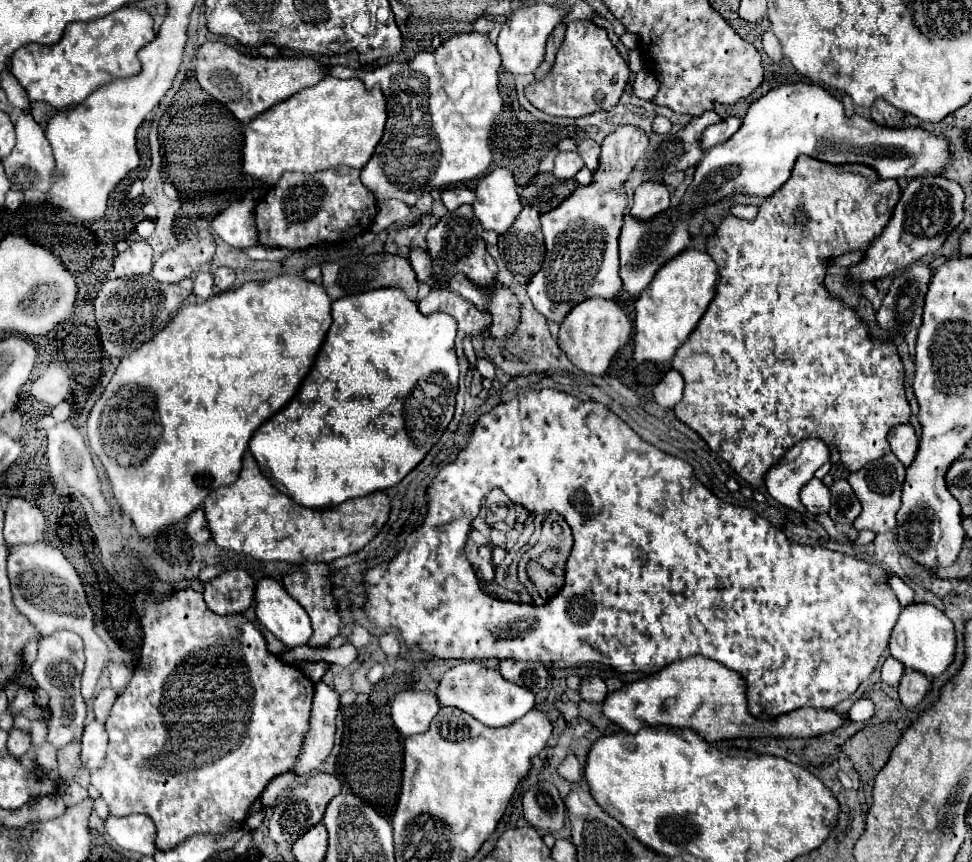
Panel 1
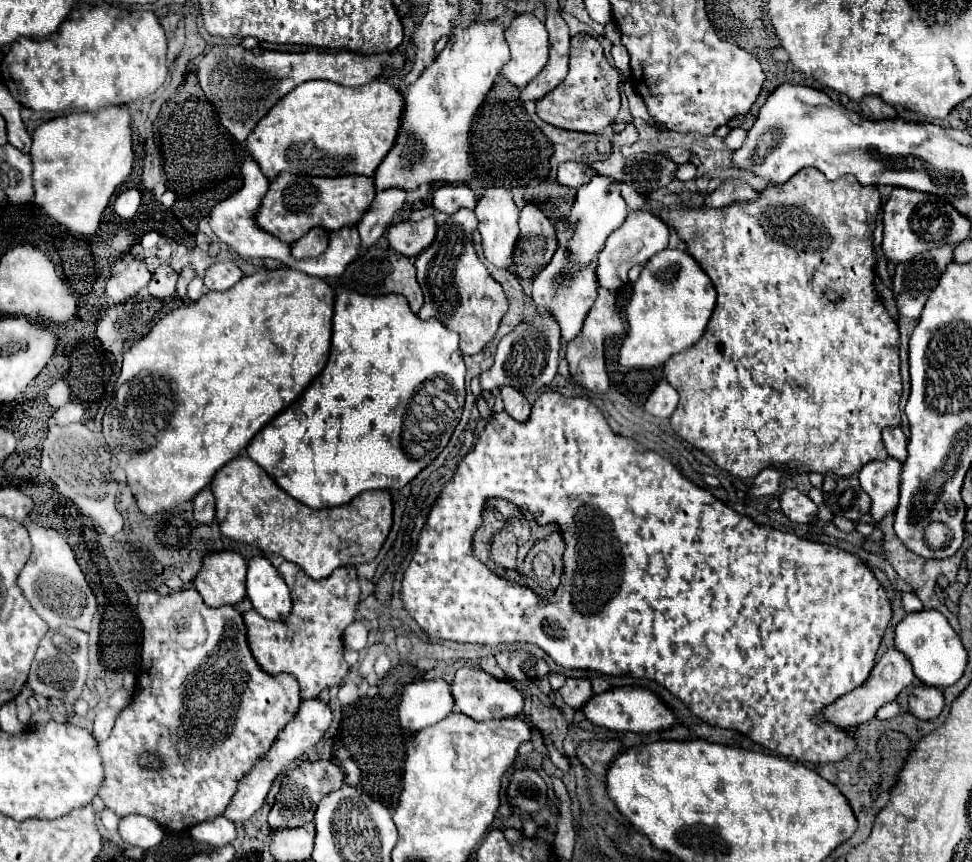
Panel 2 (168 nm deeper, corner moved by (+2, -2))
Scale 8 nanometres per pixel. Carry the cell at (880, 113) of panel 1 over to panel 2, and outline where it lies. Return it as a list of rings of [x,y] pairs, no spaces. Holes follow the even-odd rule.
[[[868,96],[860,102],[860,110],[864,114],[864,118],[870,120],[886,120],[886,118],[896,118],[896,110],[886,104],[882,98],[878,96]]]

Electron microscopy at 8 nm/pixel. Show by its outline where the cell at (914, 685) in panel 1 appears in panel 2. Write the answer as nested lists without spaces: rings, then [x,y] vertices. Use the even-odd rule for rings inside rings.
[[[918,686],[910,694],[910,714],[918,720],[936,720],[944,710],[944,694],[940,688]]]

